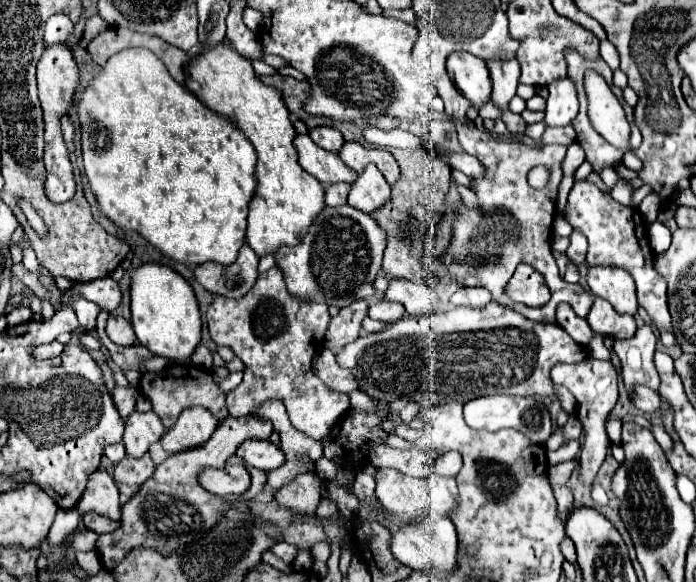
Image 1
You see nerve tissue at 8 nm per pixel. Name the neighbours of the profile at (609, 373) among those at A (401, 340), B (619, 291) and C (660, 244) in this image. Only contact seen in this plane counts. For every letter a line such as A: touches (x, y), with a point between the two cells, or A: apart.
A: touches (564, 362)
B: apart
C: apart

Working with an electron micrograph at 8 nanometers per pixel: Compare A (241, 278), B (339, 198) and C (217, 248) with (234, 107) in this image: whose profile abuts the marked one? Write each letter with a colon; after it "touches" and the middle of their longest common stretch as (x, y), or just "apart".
A: touches (253, 250)
B: touches (324, 197)
C: touches (246, 139)

